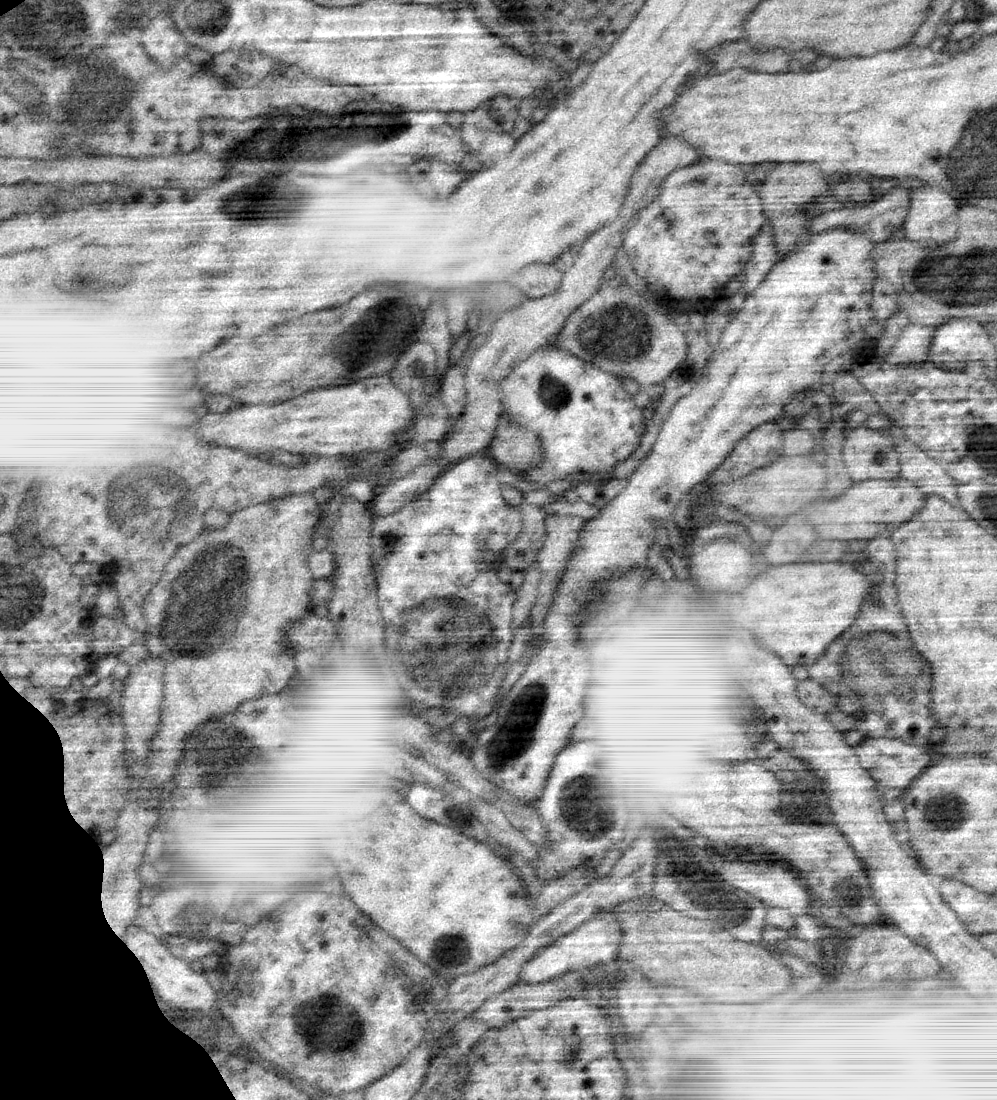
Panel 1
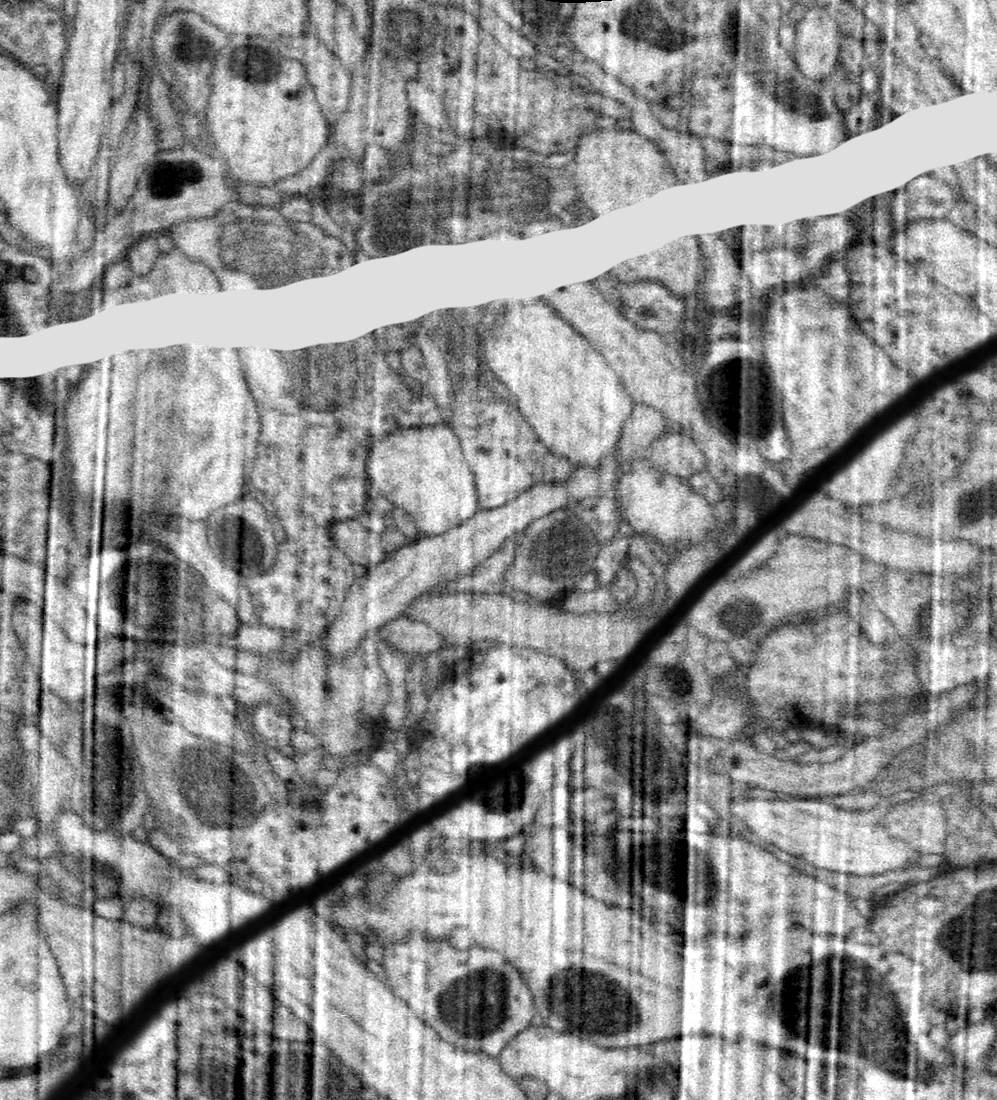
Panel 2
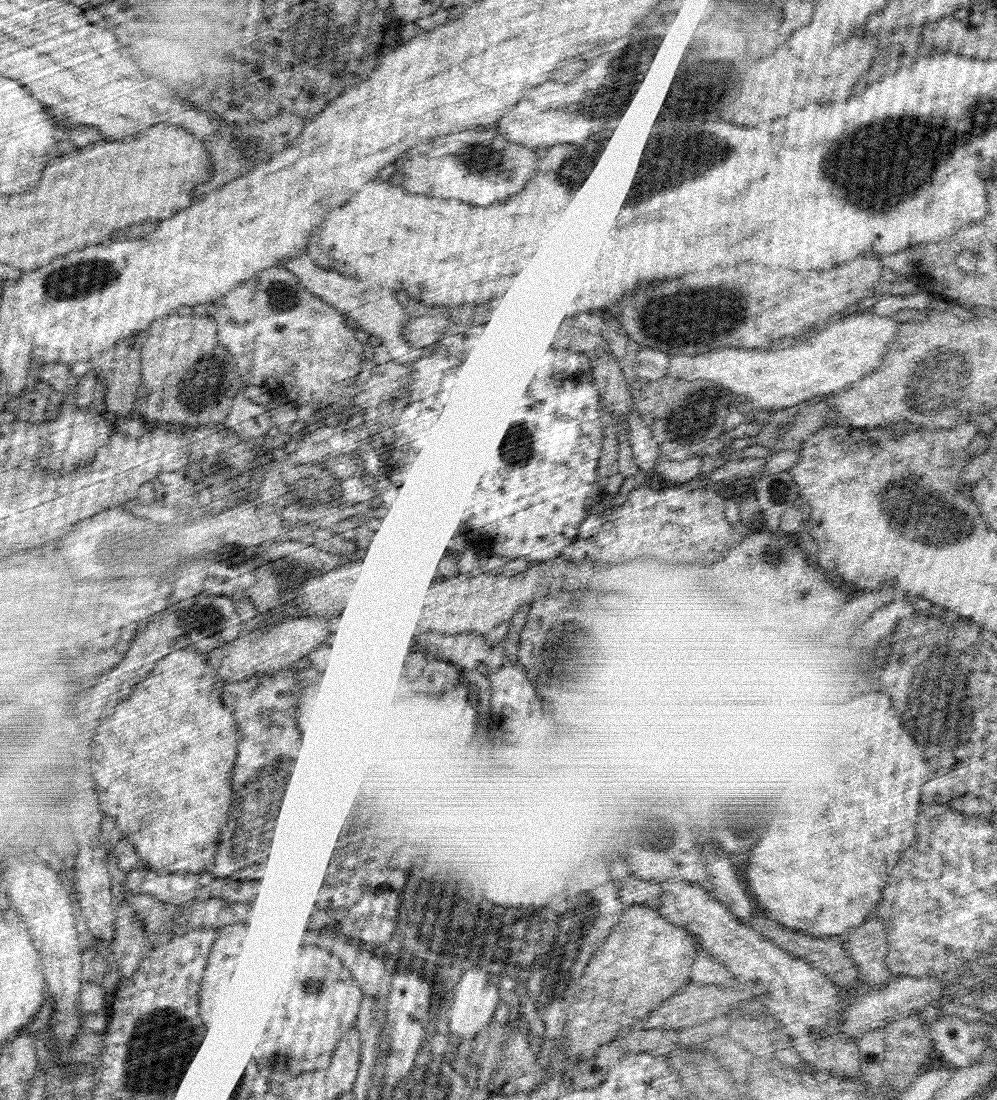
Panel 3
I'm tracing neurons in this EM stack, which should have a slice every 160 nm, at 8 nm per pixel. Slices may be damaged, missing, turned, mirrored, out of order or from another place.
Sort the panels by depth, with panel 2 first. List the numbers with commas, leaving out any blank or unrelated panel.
2, 3, 1

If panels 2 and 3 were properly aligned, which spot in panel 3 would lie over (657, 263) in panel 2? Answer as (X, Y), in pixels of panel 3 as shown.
(657, 923)

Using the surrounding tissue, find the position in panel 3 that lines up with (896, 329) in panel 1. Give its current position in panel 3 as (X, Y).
(146, 507)

